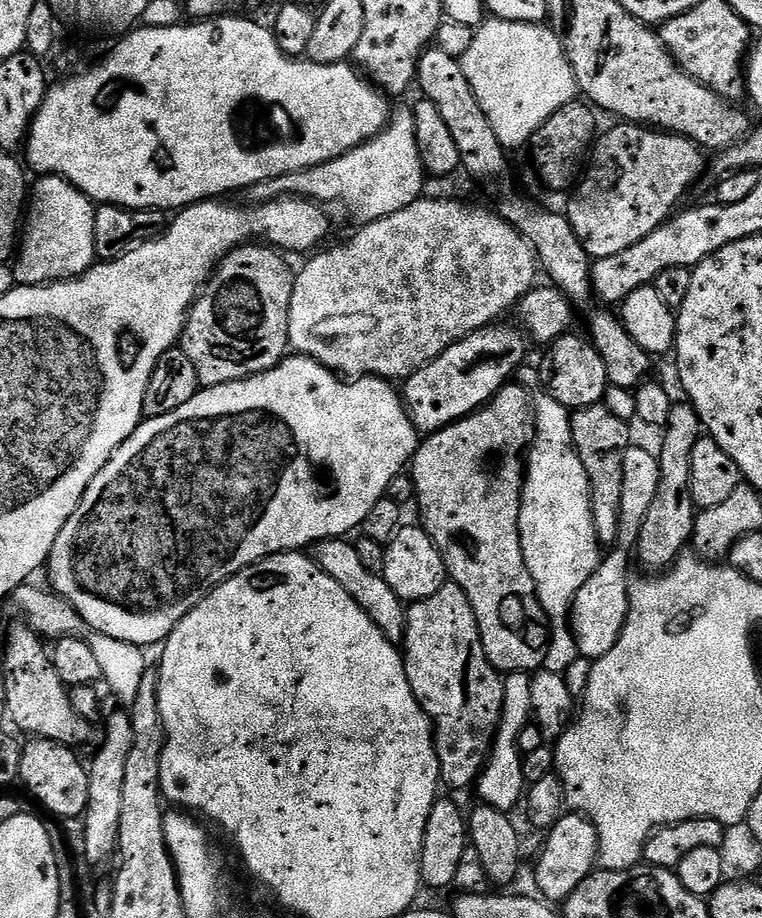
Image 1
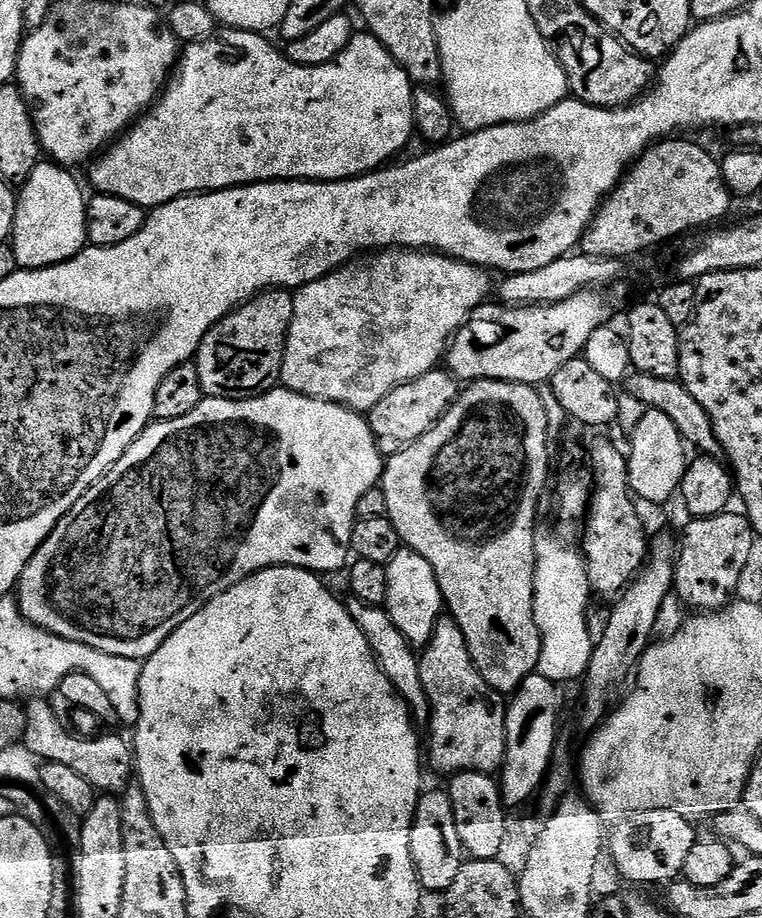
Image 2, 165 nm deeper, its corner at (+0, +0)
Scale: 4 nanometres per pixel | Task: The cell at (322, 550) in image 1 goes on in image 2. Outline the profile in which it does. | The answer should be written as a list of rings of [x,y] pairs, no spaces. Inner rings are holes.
[[[355,598],[349,599],[347,606],[348,613],[354,618],[354,622],[358,622],[358,630],[362,630],[362,634],[366,634],[366,642],[370,642],[370,650],[376,656],[386,678],[392,683],[396,693],[411,708],[413,720],[417,725],[427,725],[430,720],[430,709],[428,695],[422,686],[417,649],[413,648],[410,642],[406,642],[402,630],[398,630],[398,626],[394,626],[394,618],[390,618],[387,607],[379,604],[367,604]]]

